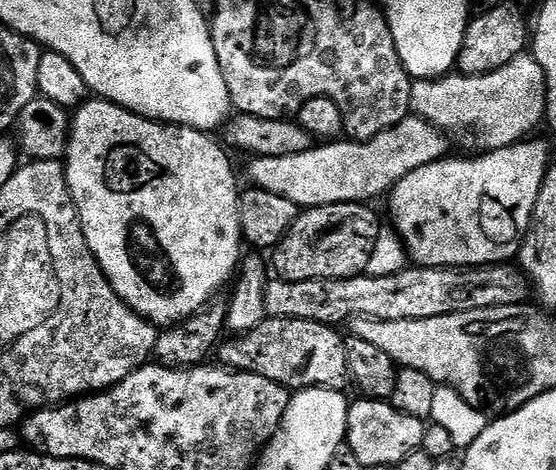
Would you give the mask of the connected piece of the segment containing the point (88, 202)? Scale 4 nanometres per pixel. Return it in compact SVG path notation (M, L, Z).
M89 99L75 110L70 117L70 132L66 160L63 162L64 174L68 180L68 190L80 216L80 226L86 235L86 243L102 267L106 279L114 287L117 295L136 312L157 327L179 325L186 318L194 316L205 308L204 305L228 280L233 280L242 261L242 234L240 231L240 195L236 189L236 173L232 170L229 150L219 140L211 141L207 132L188 129L185 125L170 125L159 121L150 121L131 113L112 101Z

